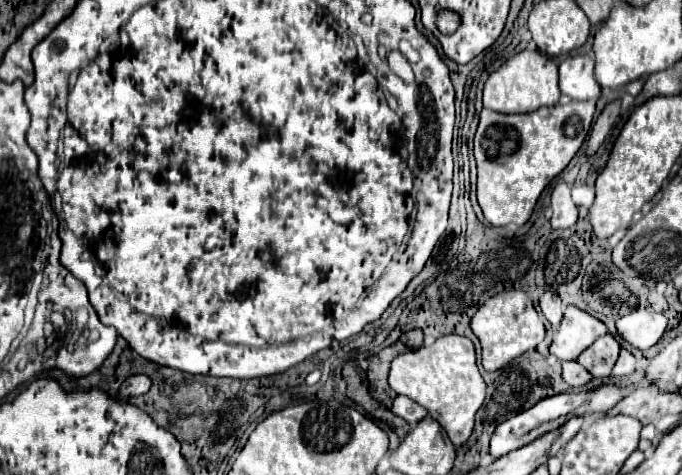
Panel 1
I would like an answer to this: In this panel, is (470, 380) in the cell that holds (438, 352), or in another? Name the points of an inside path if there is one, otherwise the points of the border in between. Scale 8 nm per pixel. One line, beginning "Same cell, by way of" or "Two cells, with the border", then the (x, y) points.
Same cell, by way of (453, 377)

